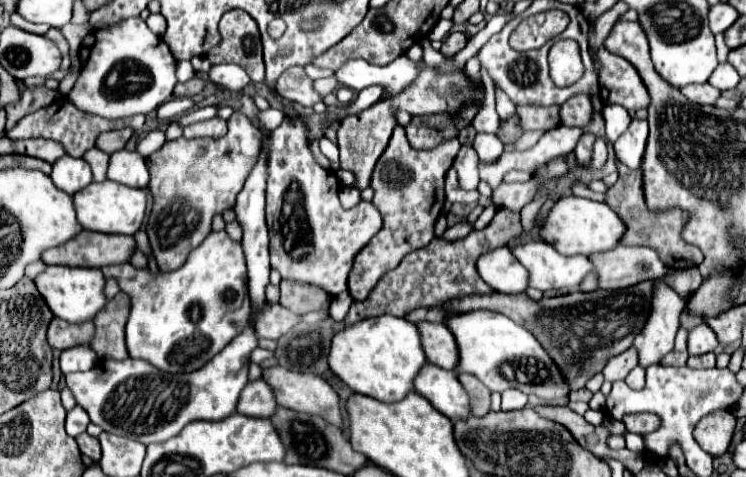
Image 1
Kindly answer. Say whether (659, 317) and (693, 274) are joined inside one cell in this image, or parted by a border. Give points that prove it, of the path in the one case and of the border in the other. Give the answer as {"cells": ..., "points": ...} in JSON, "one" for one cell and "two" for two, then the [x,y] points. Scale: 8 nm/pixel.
{"cells":"two","points":[[663,278],[663,280],[670,287],[673,287],[678,292],[678,295],[682,296],[682,299],[686,300]]}

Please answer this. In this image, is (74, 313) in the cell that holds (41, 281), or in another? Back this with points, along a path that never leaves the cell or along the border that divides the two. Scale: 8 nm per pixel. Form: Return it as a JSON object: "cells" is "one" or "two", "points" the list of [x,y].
{"cells":"one","points":[[66,286]]}

